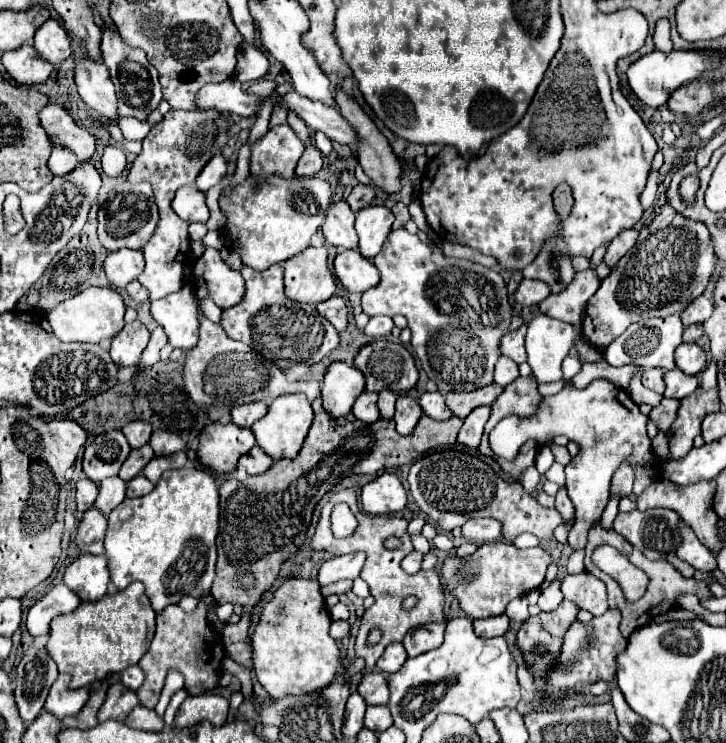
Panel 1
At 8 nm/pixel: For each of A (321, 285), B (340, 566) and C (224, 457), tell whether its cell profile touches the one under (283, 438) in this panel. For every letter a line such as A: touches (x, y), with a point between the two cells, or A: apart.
A: apart
B: apart
C: touches (253, 435)

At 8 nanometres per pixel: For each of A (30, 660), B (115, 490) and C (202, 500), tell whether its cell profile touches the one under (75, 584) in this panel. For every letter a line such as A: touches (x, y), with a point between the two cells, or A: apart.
A: apart
B: apart
C: touches (107, 565)

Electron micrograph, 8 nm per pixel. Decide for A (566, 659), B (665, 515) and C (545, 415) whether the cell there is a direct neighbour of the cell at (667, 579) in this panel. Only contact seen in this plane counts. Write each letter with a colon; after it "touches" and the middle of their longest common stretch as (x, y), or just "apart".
A: touches (619, 622)
B: touches (636, 547)
C: touches (587, 539)

